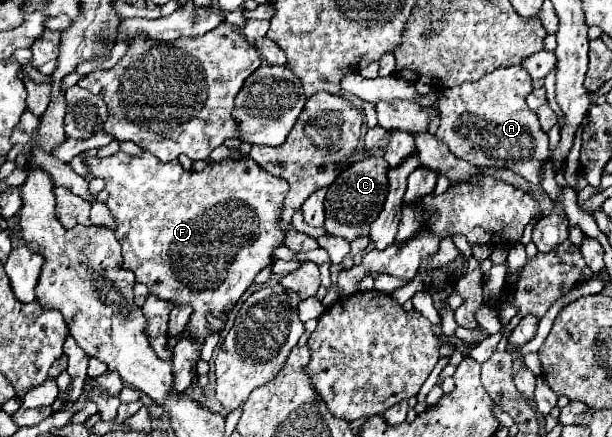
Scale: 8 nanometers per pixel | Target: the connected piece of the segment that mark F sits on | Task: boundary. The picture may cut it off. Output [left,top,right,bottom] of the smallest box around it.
[82,152,290,392]

